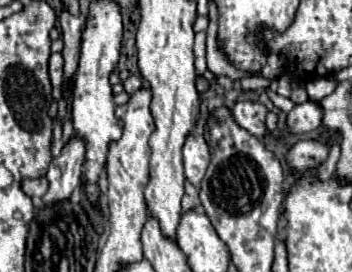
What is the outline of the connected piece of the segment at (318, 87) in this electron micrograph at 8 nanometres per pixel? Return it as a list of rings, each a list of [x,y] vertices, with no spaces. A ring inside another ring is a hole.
[[[318,77],[305,85],[310,100],[319,102],[330,95],[336,88],[336,81],[332,77]]]

